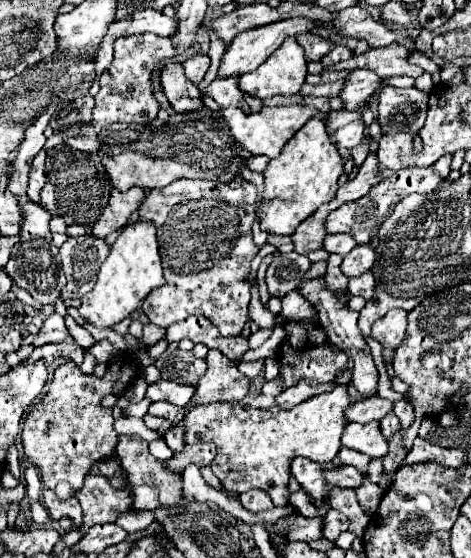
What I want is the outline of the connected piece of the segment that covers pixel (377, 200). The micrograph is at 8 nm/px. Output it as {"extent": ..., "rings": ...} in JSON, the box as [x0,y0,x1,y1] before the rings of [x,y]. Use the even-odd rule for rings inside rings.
{"extent":[326,166,444,244],"rings":[[[410,166],[406,170],[398,170],[392,178],[380,182],[378,186],[374,186],[364,198],[356,200],[356,202],[346,202],[344,206],[340,206],[338,210],[330,212],[328,216],[328,222],[326,222],[326,230],[330,234],[336,234],[336,232],[346,232],[350,234],[356,244],[368,244],[372,242],[374,234],[378,232],[378,226],[382,226],[382,222],[392,214],[392,208],[402,200],[406,198],[408,194],[414,194],[414,192],[420,192],[420,194],[430,194],[434,188],[438,188],[440,184],[444,182],[442,176],[438,176],[434,172],[432,166],[428,168],[416,168],[416,166]]]}

